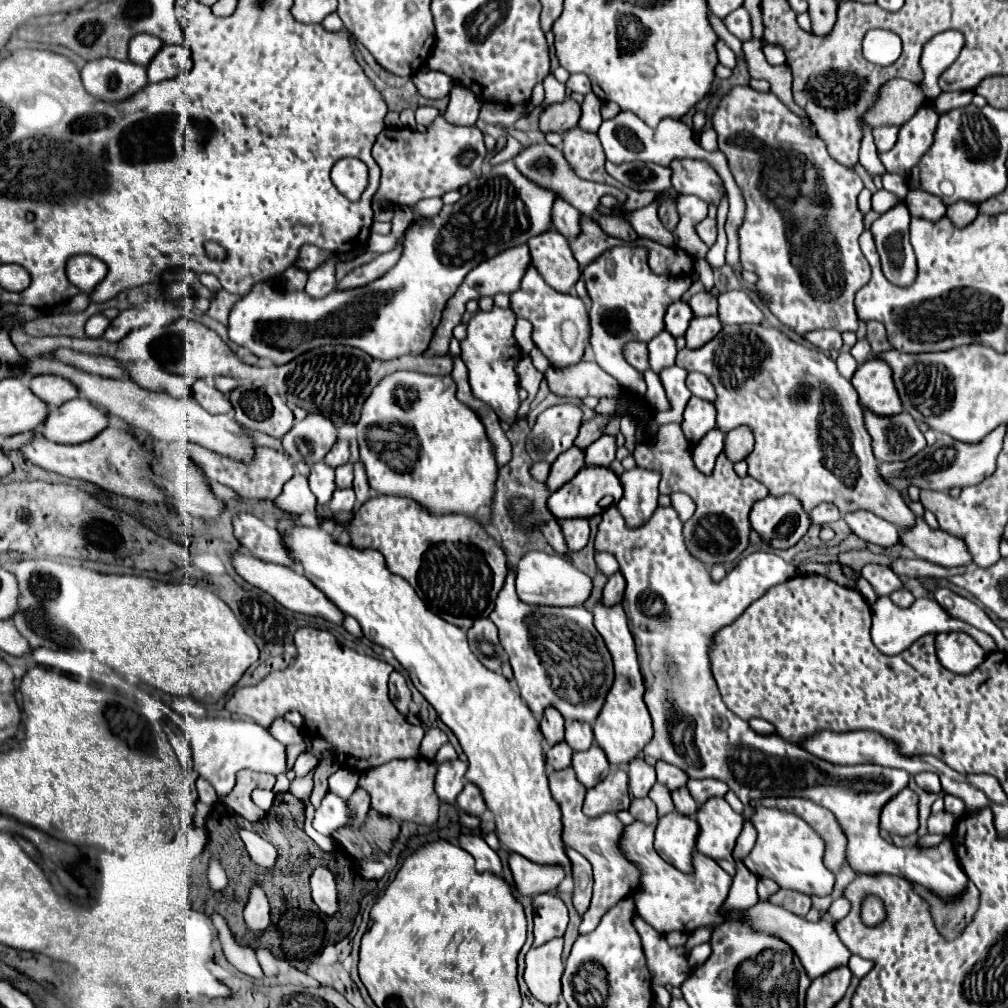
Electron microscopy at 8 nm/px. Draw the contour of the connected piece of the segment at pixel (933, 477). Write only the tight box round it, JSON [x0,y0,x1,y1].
[878,427,1006,493]

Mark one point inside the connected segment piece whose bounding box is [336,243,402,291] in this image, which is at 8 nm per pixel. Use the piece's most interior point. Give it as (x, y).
(361, 276)

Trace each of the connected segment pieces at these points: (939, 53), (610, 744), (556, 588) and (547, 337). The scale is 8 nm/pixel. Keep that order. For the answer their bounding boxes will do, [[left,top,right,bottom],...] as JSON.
[[920,31,964,99],[594,603,652,763],[516,551,592,607],[510,265,590,367]]

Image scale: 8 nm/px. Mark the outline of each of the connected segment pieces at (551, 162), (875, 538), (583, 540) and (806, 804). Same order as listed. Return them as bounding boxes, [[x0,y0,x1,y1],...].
[[514,143,624,215],[844,511,900,547],[560,519,590,551],[760,797,846,871]]

